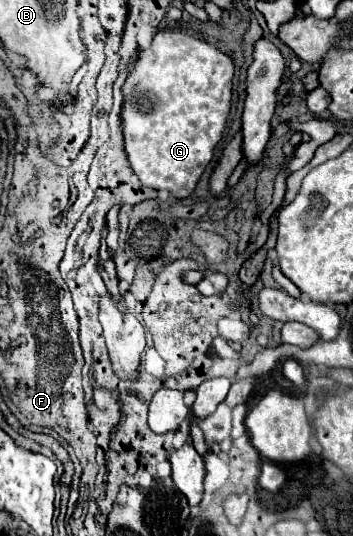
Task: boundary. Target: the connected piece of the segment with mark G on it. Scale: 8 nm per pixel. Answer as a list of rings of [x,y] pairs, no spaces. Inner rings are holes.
[[[159,31],[149,49],[139,49],[127,65],[127,79],[121,85],[123,137],[135,175],[145,187],[167,189],[175,197],[189,197],[201,173],[213,159],[213,149],[221,141],[227,113],[231,109],[233,59],[215,45],[189,37],[185,33]]]

